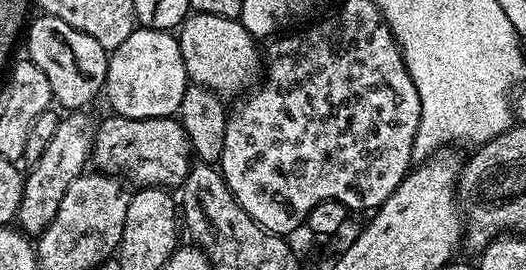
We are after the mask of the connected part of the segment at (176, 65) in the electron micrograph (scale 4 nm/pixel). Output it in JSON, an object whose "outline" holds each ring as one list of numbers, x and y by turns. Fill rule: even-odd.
{"outline":[[135,28,119,48,109,54,103,98,109,101,114,115,119,118,171,118,181,109,181,101,189,82,177,34,168,30]]}

